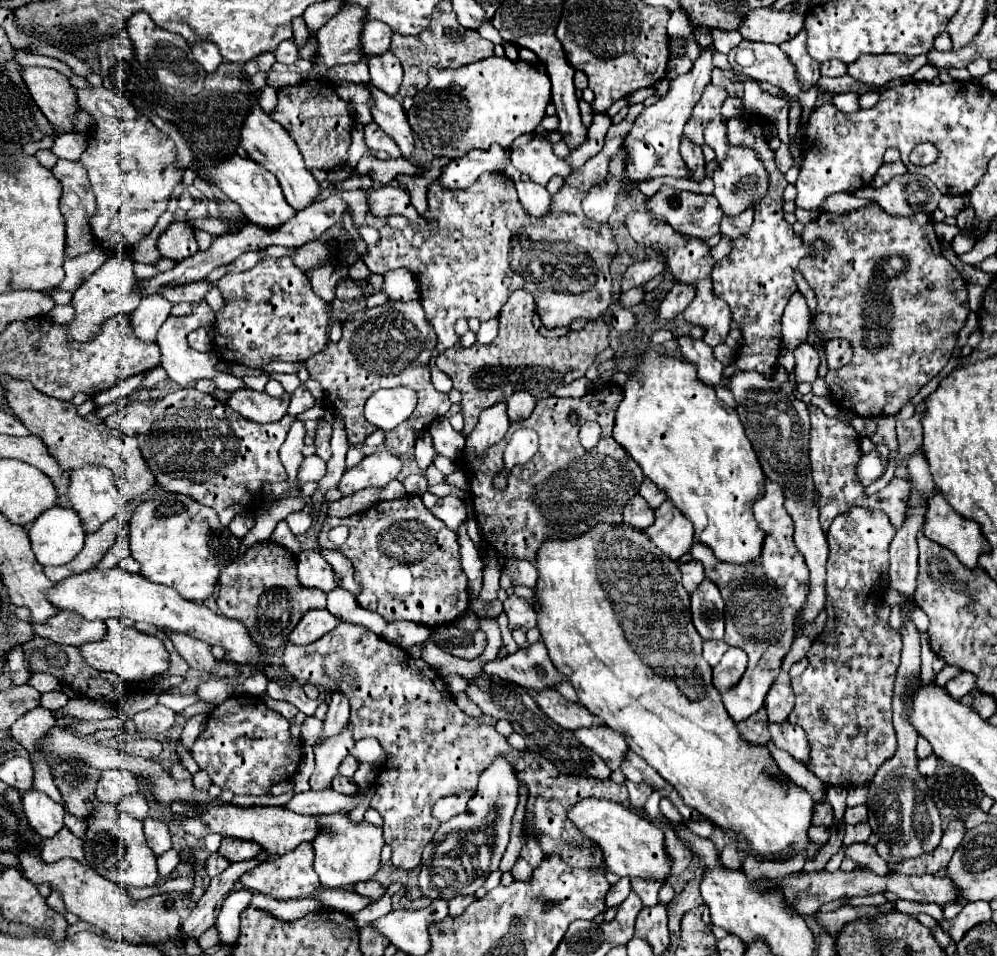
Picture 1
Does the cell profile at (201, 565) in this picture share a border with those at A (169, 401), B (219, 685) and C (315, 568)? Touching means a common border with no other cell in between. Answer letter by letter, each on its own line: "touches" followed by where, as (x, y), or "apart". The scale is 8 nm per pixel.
A: touches (197, 501)
B: apart
C: apart

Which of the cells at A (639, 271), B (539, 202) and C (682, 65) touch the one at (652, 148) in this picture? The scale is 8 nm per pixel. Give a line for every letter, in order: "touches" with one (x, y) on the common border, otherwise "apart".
A: apart
B: apart
C: touches (683, 73)

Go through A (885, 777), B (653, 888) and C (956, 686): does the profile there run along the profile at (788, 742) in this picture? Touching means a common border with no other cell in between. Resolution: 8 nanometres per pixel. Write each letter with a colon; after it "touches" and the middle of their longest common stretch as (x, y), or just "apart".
A: apart
B: apart
C: apart

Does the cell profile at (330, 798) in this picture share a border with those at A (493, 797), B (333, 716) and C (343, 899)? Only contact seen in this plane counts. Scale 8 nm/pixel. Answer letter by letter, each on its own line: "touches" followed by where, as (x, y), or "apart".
A: apart
B: apart
C: apart

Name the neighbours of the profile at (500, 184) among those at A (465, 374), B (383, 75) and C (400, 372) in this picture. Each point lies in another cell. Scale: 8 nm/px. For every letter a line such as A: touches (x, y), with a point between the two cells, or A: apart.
A: touches (511, 294)
B: apart
C: touches (429, 322)

